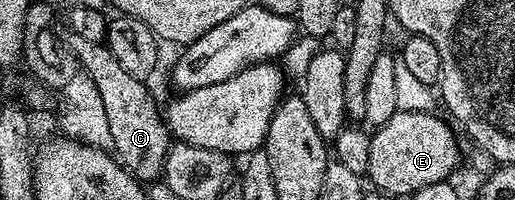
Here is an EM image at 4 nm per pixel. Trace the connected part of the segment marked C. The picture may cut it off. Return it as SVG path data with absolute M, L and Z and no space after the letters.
M68 28L60 29L58 34L61 42L77 57L82 71L93 78L99 90L109 120L109 131L114 144L113 152L118 161L138 181L151 182L158 179L164 171L166 154L173 140L160 107L157 108L146 88L148 85L142 79L124 71L108 45L85 40L83 36Z

